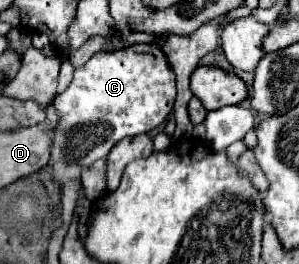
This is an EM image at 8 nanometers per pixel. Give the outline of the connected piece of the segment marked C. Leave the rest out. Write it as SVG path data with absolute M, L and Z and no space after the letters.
M132 44L122 50L94 54L82 68L74 70L72 84L54 100L60 112L50 158L54 180L64 184L70 178L80 178L80 168L106 158L118 140L160 126L166 112L172 112L174 98L174 72L158 44Z

